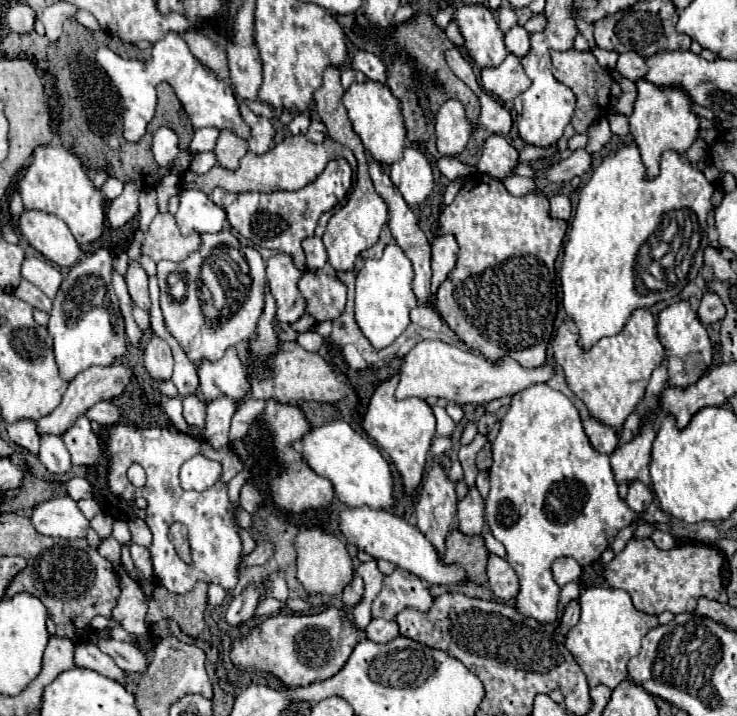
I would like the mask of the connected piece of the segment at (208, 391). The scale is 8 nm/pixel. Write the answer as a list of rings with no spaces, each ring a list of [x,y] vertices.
[[[228,348],[222,360],[214,364],[198,364],[198,376],[200,390],[208,402],[218,396],[228,396],[238,404],[250,394],[250,382],[236,348]]]

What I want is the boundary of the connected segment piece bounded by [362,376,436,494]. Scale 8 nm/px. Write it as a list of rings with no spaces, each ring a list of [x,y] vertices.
[[[392,376],[390,380],[382,382],[376,388],[374,396],[370,398],[368,410],[364,414],[362,430],[372,440],[376,440],[376,444],[388,454],[388,458],[394,462],[394,466],[400,474],[404,492],[412,494],[418,488],[418,484],[422,482],[422,472],[424,472],[426,456],[430,450],[430,442],[434,438],[436,420],[434,420],[434,414],[430,412],[430,406],[424,400],[418,400],[418,398],[396,400],[394,398],[396,386],[398,386],[398,376]]]

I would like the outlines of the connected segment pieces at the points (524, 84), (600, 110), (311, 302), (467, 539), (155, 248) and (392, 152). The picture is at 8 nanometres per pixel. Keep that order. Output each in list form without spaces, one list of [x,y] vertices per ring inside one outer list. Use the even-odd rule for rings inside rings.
[[[510,54],[498,68],[482,70],[482,86],[504,104],[512,104],[512,100],[530,86],[530,78],[524,74],[520,58]]]
[[[568,50],[568,52],[556,52],[556,60],[552,60],[552,74],[558,82],[566,84],[574,94],[576,94],[576,114],[570,120],[570,124],[566,126],[562,138],[556,142],[558,152],[568,148],[568,140],[578,134],[578,132],[586,132],[596,120],[604,118],[608,108],[610,108],[610,86],[612,86],[612,76],[608,70],[604,70],[592,52],[578,52],[578,50]]]
[[[308,270],[298,282],[298,290],[306,300],[306,314],[314,320],[336,320],[346,306],[346,286],[334,272]]]
[[[458,528],[452,530],[446,538],[446,552],[442,560],[444,564],[460,564],[466,570],[466,578],[470,582],[486,582],[488,550],[482,536],[466,536],[458,532]]]
[[[156,214],[146,232],[142,254],[150,256],[154,262],[160,260],[182,262],[192,252],[196,252],[200,244],[202,244],[200,236],[196,232],[194,236],[182,236],[178,232],[178,224],[174,224],[172,214]]]
[[[368,80],[364,84],[352,84],[344,92],[342,104],[348,110],[348,118],[352,122],[354,132],[360,136],[366,152],[370,154],[370,158],[374,162],[378,162],[380,166],[386,168],[402,158],[404,140],[406,140],[404,118],[402,118],[402,110],[400,110],[400,100],[390,92],[390,88],[386,88],[384,84],[372,82],[372,80]]]

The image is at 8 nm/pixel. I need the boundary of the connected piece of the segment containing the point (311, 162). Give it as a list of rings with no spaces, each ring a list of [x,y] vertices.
[[[288,136],[284,138],[280,144],[276,144],[270,152],[258,156],[248,152],[242,162],[240,168],[236,172],[226,172],[226,168],[218,168],[214,166],[210,172],[202,174],[202,176],[194,176],[192,172],[186,172],[186,176],[182,178],[182,188],[198,188],[204,194],[212,194],[214,188],[222,188],[226,192],[234,192],[234,194],[244,194],[244,192],[276,192],[276,190],[300,190],[306,184],[314,182],[322,170],[326,168],[326,164],[334,158],[346,158],[353,171],[353,183],[356,181],[357,162],[352,152],[348,148],[344,148],[341,144],[326,138],[321,144],[312,144],[306,136]]]

